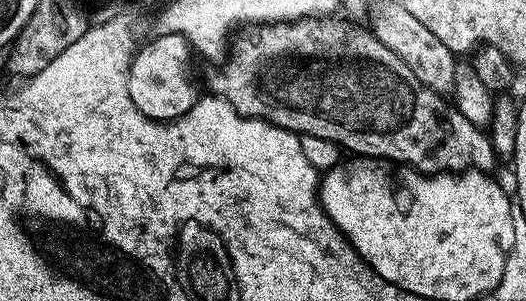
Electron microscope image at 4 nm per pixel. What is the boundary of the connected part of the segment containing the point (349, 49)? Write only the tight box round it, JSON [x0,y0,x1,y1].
[210,17,497,175]

